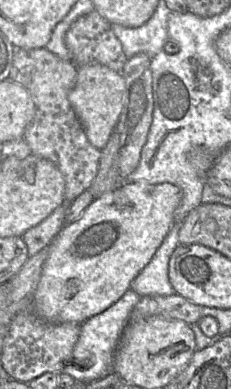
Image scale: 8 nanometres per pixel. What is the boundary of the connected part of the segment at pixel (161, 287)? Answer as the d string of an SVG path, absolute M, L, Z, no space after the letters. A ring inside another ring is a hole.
M174 223L151 261L133 280L131 289L140 297L176 293L168 278L168 265L172 253L180 244L179 227L180 225Z

